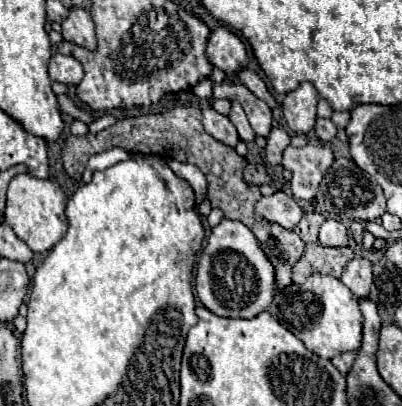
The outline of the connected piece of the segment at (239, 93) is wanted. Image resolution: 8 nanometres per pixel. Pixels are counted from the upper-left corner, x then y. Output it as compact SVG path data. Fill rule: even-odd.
M214 84L214 98L229 98L235 100L243 106L251 128L255 130L257 136L269 136L271 132L271 108L257 98L249 88L245 88L243 84Z

